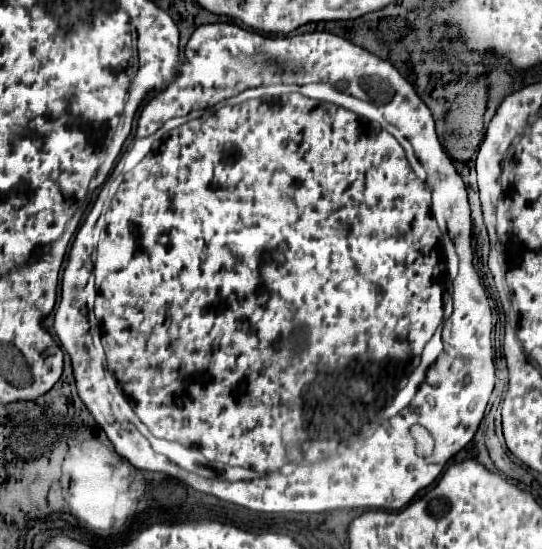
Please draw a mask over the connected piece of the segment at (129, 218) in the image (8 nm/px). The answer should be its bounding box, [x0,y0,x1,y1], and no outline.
[54,23,496,513]

